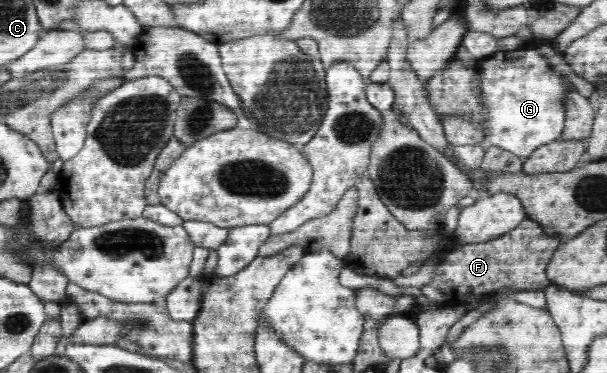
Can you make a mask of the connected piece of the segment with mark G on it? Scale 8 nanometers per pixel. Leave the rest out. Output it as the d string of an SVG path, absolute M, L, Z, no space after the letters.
M527 44L520 46L518 50L499 50L479 61L477 78L480 79L480 84L477 85L477 103L481 108L482 129L488 145L504 148L524 160L529 158L539 146L561 139L566 122L564 97L568 85L565 81L566 77L560 75L553 66L548 64L540 52Z

